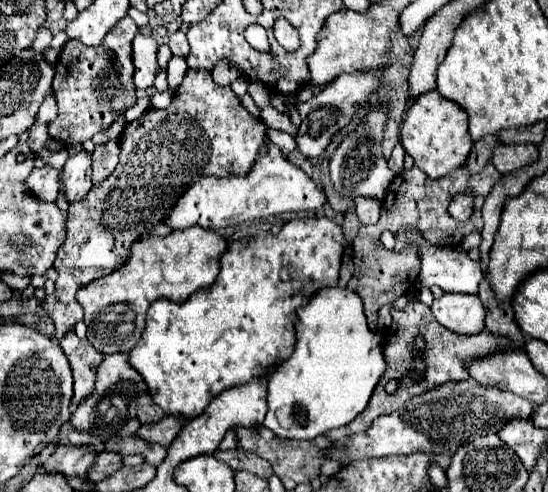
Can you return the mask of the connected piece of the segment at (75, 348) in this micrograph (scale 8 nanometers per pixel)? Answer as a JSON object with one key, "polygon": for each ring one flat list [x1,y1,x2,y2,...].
{"polygon":[[70,331,64,339,60,339,60,347,70,361,74,373,74,397,72,403,78,405,86,399,96,387,96,369,102,363,102,353,92,347,86,339,78,339,74,331]]}

